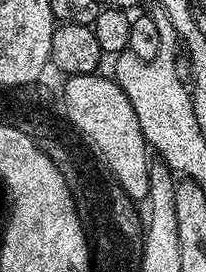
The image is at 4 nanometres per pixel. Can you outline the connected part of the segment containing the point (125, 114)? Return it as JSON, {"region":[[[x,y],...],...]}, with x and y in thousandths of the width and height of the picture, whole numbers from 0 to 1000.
{"region":[[[490,265],[325,279],[291,386],[306,404],[320,397],[311,426],[335,456],[403,507],[417,500],[442,518],[417,515],[505,596],[529,647],[646,739],[689,746],[723,717],[723,621],[738,577],[680,482],[680,438],[660,438],[660,408],[641,408],[641,379],[621,379],[621,349],[602,349],[549,279],[495,279]]]}

